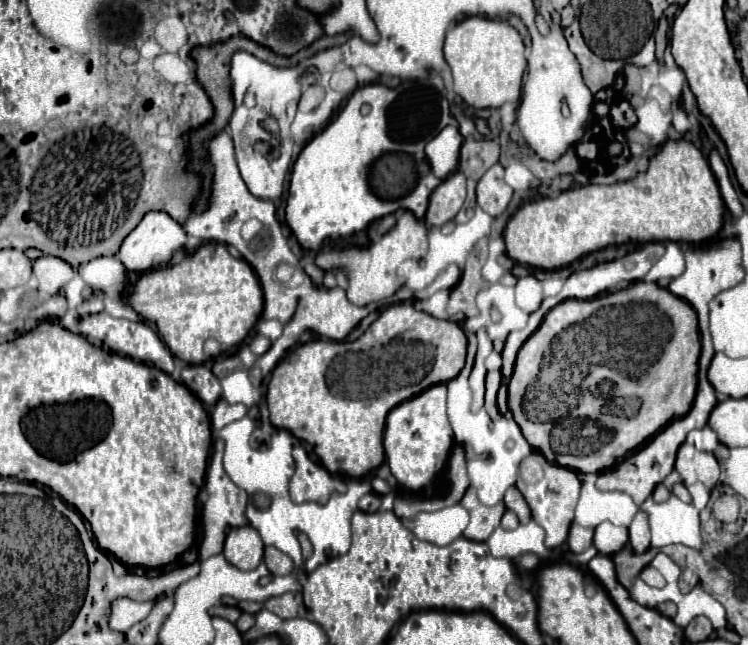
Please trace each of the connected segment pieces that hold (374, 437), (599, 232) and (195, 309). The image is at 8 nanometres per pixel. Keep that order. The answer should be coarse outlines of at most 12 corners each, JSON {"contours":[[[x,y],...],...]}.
{"contours":[[[410,303],[276,365],[272,425],[332,475],[384,461],[390,409],[462,371],[466,335]],[[668,139],[634,179],[526,201],[508,257],[558,269],[628,241],[706,241],[724,203]],[[224,243],[142,273],[128,305],[178,359],[206,363],[262,311]]]}

